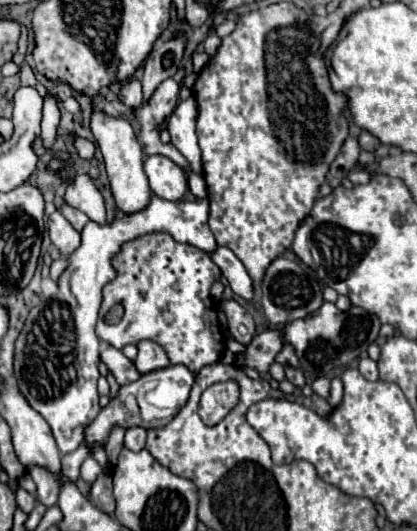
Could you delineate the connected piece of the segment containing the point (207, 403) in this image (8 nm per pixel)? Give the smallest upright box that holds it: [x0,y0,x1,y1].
[198,382,238,426]

